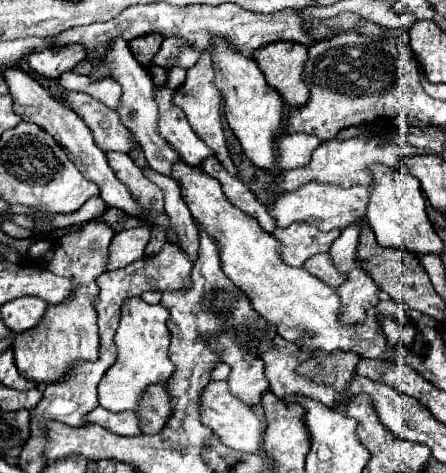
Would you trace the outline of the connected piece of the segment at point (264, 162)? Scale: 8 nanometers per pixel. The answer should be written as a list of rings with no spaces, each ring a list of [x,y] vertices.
[[[216,41],[210,47],[214,69],[216,69],[216,87],[222,89],[224,105],[226,105],[226,121],[234,135],[238,137],[246,157],[260,169],[276,173],[276,153],[274,153],[274,141],[280,135],[282,129],[282,97],[276,89],[272,89],[264,73],[260,71],[258,63],[250,57],[240,55],[236,49],[228,47],[226,41]]]

